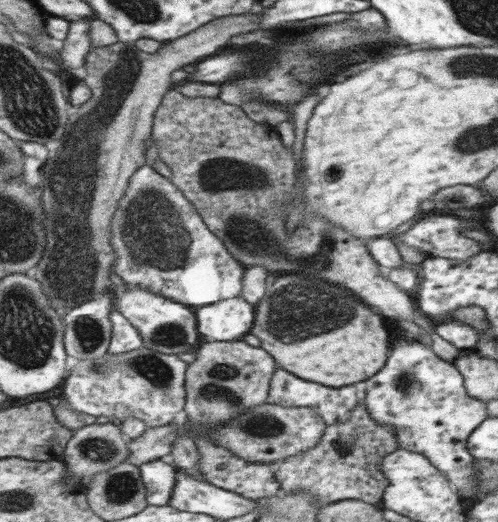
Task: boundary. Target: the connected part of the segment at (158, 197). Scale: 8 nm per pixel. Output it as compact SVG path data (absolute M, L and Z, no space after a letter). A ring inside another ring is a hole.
M143 166L130 181L126 194L118 205L118 213L112 221L111 244L118 257L115 272L129 284L137 284L163 294L166 298L184 303L193 309L241 296L243 265L231 255L227 245L203 223L194 203L175 182L161 175L153 166Z

